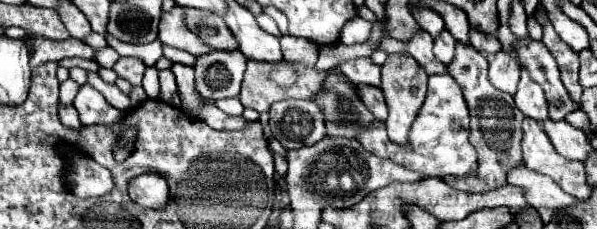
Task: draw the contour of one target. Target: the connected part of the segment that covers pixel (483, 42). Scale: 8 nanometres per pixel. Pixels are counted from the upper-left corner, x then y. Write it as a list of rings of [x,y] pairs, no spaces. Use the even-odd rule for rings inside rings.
[[[471,30],[469,32],[469,36],[471,36],[471,44],[473,44],[473,48],[475,50],[483,50],[483,52],[487,52],[487,54],[491,54],[491,52],[497,52],[497,50],[501,50],[501,42],[499,40],[495,40],[495,36],[485,36],[485,34],[479,34],[477,30]]]

